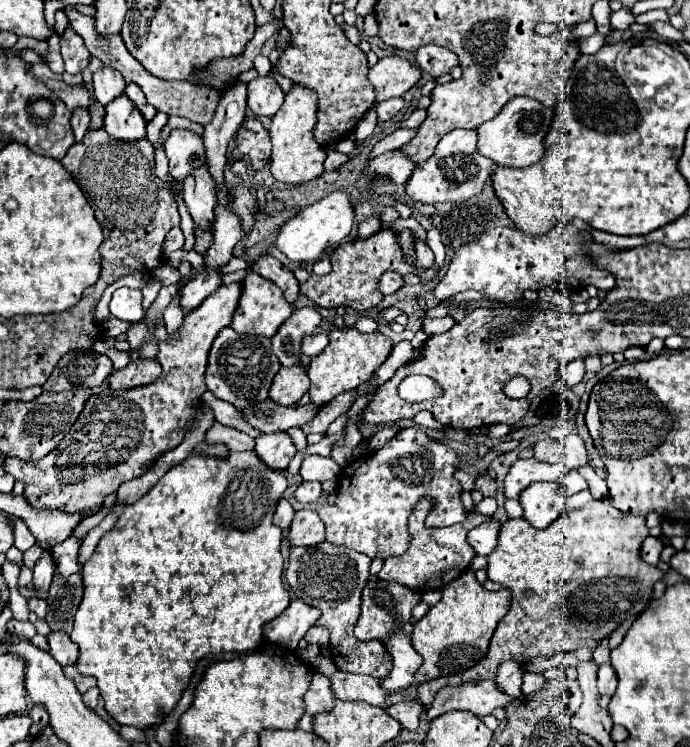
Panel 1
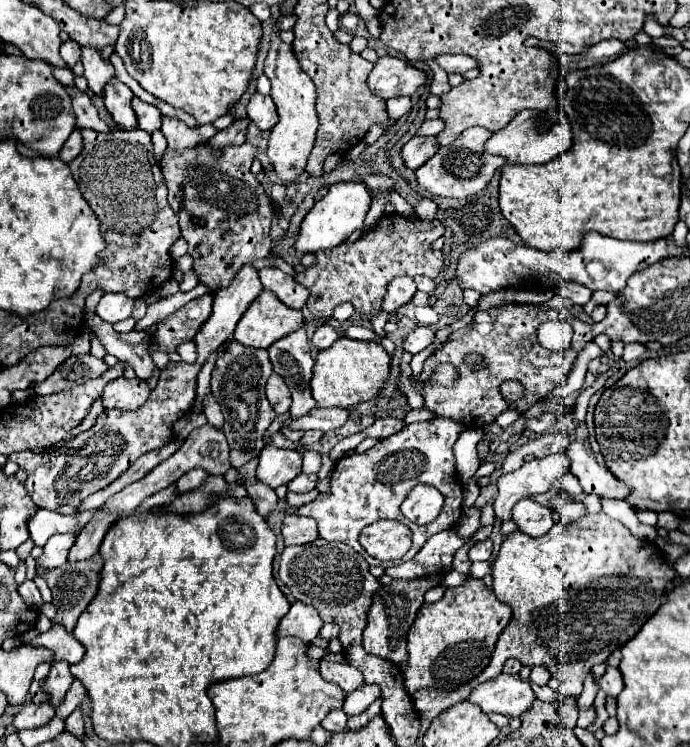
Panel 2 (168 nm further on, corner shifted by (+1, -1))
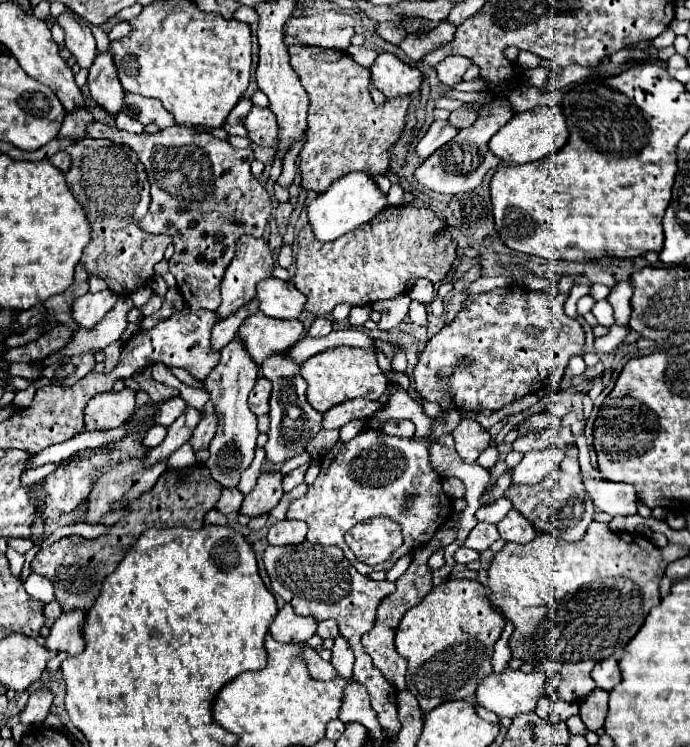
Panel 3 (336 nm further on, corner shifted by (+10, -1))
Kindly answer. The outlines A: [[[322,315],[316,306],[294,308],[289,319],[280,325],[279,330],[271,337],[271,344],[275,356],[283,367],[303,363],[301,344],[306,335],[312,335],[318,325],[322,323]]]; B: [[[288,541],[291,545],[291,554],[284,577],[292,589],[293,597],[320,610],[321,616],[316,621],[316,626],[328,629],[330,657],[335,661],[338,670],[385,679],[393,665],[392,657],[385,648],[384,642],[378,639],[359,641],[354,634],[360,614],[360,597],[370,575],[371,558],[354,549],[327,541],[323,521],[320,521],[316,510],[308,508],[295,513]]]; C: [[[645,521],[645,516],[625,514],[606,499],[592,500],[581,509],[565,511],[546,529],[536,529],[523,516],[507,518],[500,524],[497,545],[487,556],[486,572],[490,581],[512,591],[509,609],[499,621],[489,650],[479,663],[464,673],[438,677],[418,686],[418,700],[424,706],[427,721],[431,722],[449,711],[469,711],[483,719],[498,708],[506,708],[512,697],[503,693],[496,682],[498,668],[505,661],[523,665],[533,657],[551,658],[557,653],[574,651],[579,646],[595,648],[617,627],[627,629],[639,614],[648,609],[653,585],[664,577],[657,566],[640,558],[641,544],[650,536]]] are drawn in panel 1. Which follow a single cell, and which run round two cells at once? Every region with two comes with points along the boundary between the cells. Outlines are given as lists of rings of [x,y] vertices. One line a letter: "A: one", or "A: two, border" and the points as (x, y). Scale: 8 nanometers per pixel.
A: one
B: two, border (325, 541), (312, 546), (293, 545), (291, 547)
C: two, border (495, 680), (477, 679), (446, 685), (434, 695), (431, 702), (424, 708)

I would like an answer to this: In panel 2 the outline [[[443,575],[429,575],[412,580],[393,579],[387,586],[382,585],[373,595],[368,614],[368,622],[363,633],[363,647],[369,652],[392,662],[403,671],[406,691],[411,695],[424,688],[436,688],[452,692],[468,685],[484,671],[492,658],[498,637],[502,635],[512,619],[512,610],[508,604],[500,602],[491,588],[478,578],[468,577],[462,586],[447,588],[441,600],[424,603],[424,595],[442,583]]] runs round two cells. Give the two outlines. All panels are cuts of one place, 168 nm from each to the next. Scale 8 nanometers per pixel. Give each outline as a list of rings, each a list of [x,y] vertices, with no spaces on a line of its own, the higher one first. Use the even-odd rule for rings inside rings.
[[[429,575],[412,580],[393,579],[387,586],[382,585],[373,595],[368,614],[368,622],[363,633],[363,647],[369,652],[392,662],[402,669],[407,668],[407,635],[420,607],[424,605],[424,595],[442,583],[443,575]]]
[[[468,577],[462,586],[447,588],[441,600],[425,604],[418,610],[407,635],[407,668],[403,670],[403,682],[411,695],[424,688],[436,688],[452,692],[468,685],[484,671],[492,658],[498,637],[502,635],[512,619],[512,610],[508,604],[500,602],[491,588],[478,578]]]

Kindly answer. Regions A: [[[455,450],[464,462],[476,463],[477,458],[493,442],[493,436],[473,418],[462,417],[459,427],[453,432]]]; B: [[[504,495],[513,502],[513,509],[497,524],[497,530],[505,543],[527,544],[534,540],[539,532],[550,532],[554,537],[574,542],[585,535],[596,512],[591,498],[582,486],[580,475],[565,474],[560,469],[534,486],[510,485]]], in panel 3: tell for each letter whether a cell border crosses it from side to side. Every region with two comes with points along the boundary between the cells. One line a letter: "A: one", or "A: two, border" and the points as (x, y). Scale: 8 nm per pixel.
A: one
B: two, border (513, 509), (517, 509), (522, 513), (539, 531)

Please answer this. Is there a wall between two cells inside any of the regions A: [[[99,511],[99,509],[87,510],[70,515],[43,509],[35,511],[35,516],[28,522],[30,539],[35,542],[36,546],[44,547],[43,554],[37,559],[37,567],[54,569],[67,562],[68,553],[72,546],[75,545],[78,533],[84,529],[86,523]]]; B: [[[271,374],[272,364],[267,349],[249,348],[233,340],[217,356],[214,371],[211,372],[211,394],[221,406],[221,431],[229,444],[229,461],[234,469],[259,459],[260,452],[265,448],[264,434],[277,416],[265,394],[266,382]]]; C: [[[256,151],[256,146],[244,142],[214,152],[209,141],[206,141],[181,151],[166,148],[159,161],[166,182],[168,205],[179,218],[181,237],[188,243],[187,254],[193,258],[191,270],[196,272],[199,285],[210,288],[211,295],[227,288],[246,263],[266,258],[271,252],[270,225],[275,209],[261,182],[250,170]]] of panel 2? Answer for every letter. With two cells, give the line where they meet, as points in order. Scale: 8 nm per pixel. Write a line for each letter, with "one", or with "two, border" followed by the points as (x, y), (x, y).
A: two, border (77, 533), (55, 533), (44, 546)
B: one
C: one

